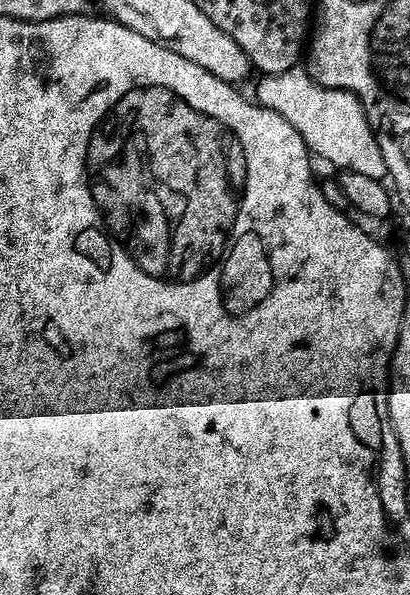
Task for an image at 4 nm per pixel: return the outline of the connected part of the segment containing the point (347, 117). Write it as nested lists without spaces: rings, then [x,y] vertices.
[[[295,66],[284,70],[279,76],[268,76],[265,74],[257,77],[258,85],[252,93],[253,99],[262,107],[280,114],[292,127],[304,138],[306,147],[310,149],[315,157],[323,156],[330,164],[335,164],[335,169],[355,172],[356,174],[368,174],[368,178],[382,180],[387,175],[386,163],[378,149],[378,143],[374,132],[370,128],[368,118],[364,114],[362,104],[350,92],[339,88],[325,88],[311,80],[305,67]]]

